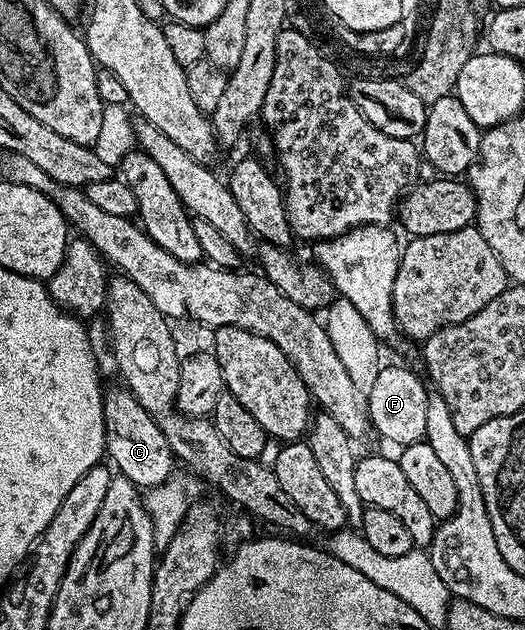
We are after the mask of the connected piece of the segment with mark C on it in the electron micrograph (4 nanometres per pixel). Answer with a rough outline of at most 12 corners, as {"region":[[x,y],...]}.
{"region":[[103,392],[104,449],[137,489],[178,460],[132,392]]}

